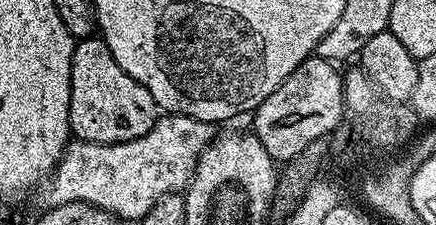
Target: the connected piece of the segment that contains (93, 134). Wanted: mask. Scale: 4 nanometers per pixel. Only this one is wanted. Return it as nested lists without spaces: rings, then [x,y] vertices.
[[[81,38],[73,45],[68,129],[79,141],[118,144],[138,140],[138,136],[150,132],[157,117],[154,96],[138,80],[122,72],[103,38]]]

